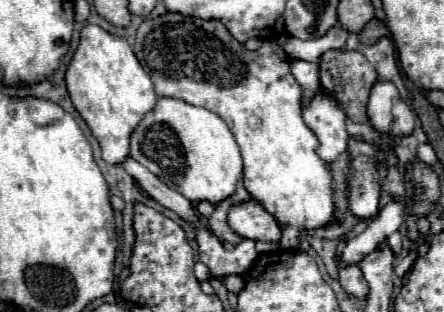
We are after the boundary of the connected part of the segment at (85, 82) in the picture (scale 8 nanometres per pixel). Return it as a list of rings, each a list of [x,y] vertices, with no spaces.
[[[86,26],[80,32],[80,46],[66,72],[66,86],[74,108],[84,118],[102,148],[106,164],[122,164],[130,154],[130,136],[140,118],[156,104],[152,80],[144,74],[138,58],[124,38],[114,38],[100,26]]]

